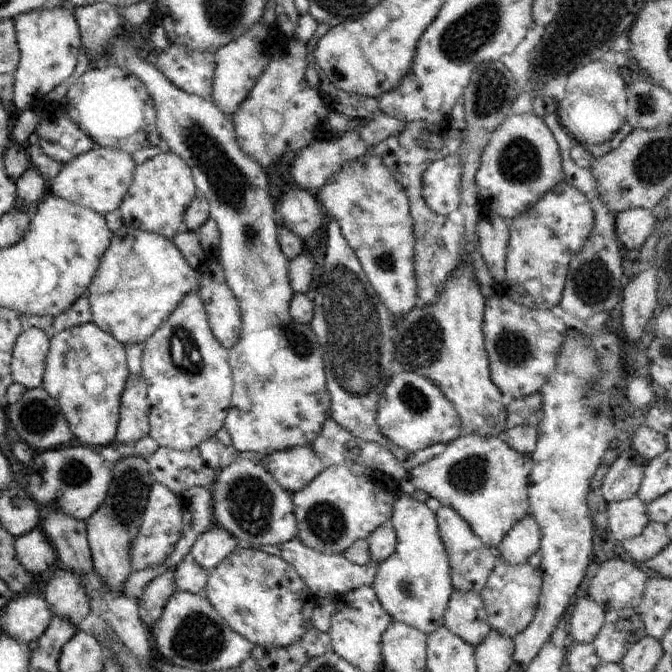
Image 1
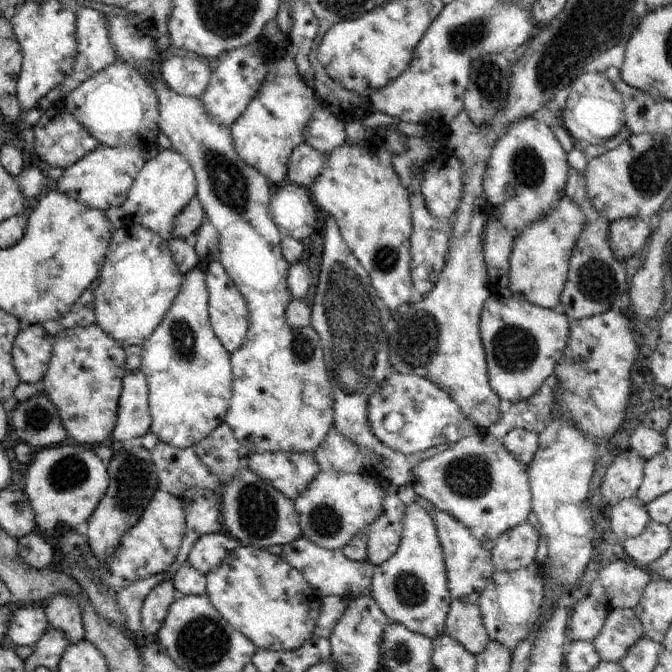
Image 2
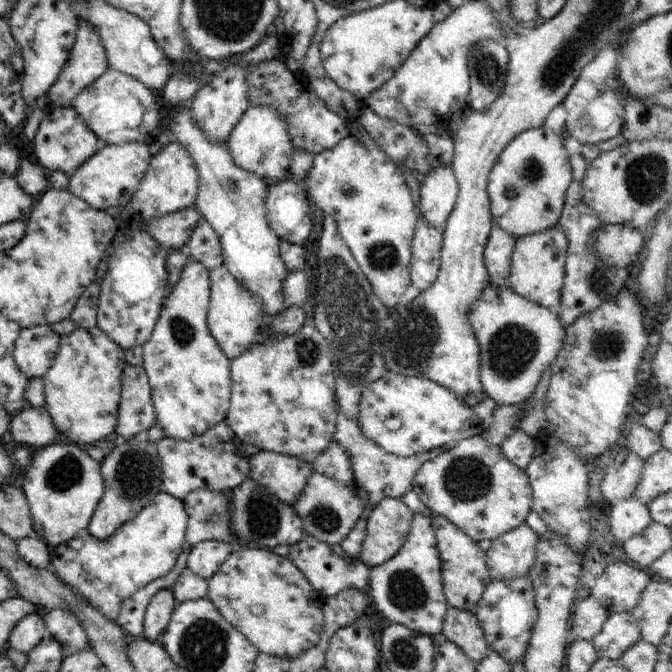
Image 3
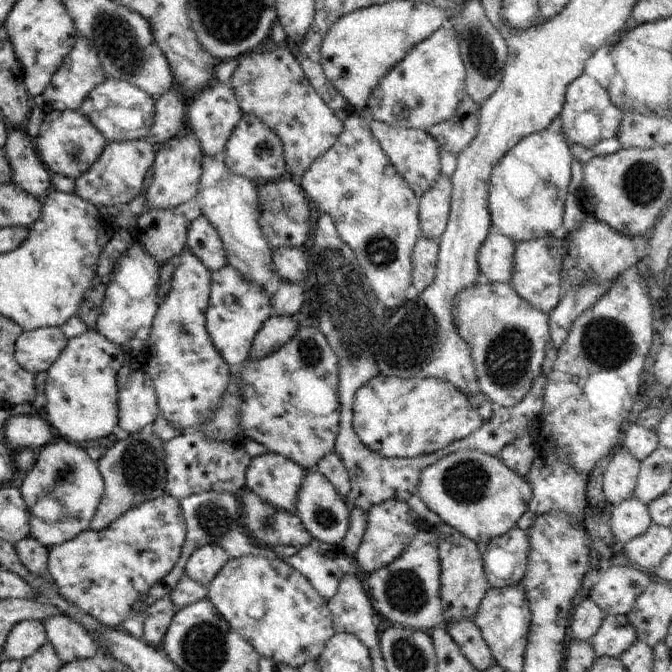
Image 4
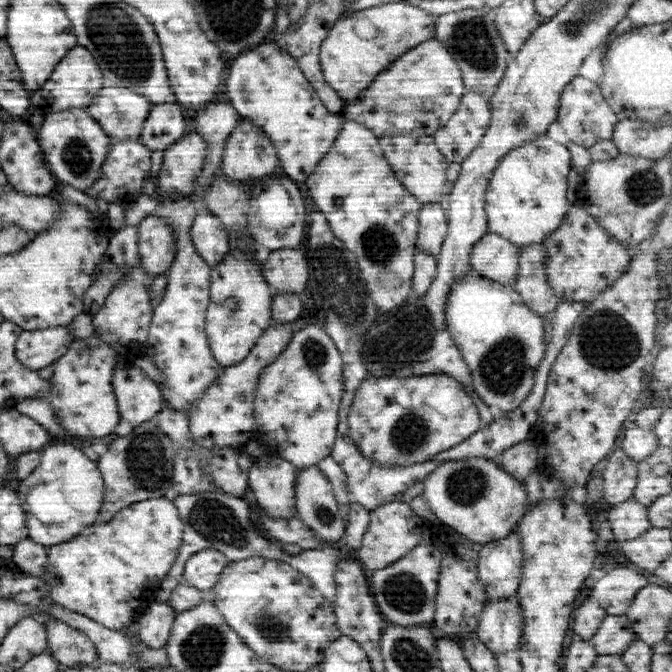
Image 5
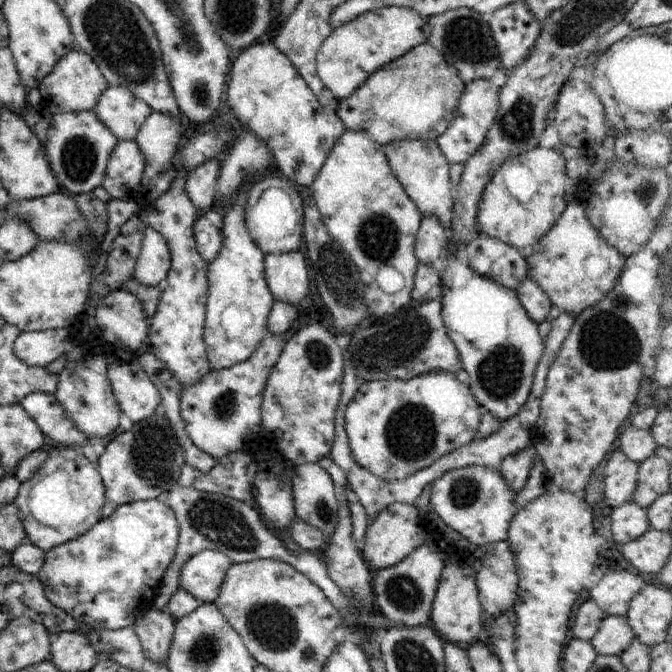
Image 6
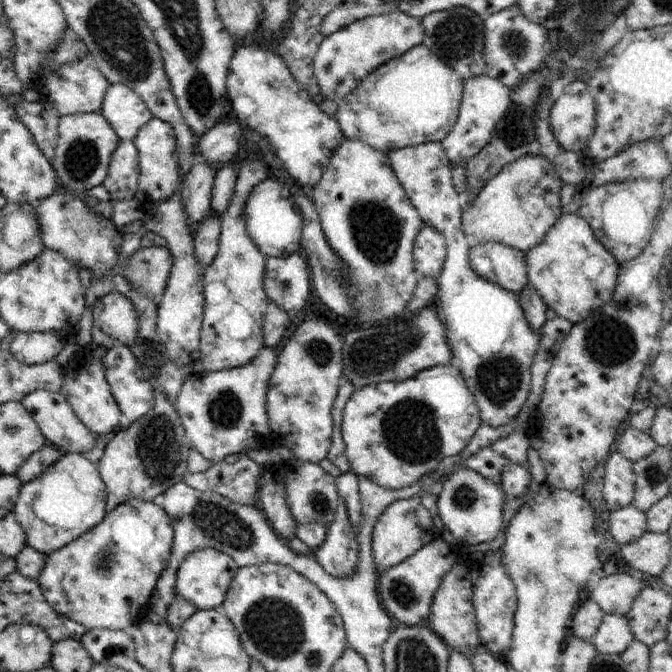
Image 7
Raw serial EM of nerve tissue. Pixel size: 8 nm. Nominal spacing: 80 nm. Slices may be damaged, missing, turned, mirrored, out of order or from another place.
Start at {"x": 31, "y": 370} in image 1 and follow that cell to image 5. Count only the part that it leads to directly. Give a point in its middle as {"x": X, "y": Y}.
{"x": 39, "y": 349}

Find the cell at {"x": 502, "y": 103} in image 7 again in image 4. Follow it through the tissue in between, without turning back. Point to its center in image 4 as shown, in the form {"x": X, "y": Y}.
{"x": 456, "y": 135}

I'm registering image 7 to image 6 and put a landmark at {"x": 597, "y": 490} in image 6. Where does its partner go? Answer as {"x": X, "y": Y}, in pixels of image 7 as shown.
{"x": 597, "y": 490}

